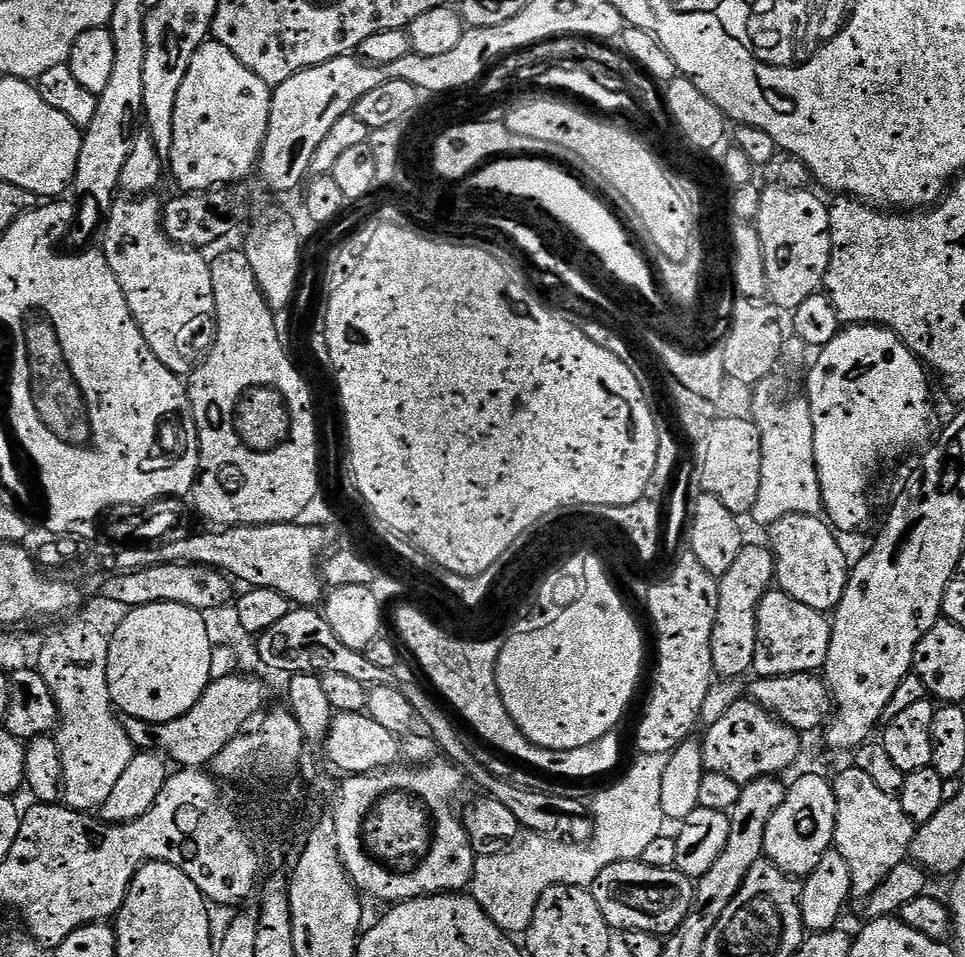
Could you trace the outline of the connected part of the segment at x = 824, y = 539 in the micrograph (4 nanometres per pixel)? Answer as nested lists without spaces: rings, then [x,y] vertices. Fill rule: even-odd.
[[[790,514],[786,518],[778,518],[768,529],[767,547],[772,550],[772,557],[776,560],[775,583],[779,591],[790,594],[798,602],[810,606],[810,610],[818,610],[825,614],[835,613],[838,602],[842,602],[842,594],[846,594],[846,582],[850,571],[850,559],[839,544],[837,533],[831,523],[820,516],[810,514]]]

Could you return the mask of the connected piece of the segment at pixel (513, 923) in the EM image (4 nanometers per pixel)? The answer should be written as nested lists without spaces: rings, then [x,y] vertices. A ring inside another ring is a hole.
[[[640,754],[637,757],[632,769],[617,784],[610,785],[597,798],[596,805],[591,805],[594,823],[588,843],[574,844],[553,840],[550,836],[528,834],[506,852],[477,859],[470,895],[502,931],[527,933],[546,890],[559,884],[588,888],[608,864],[640,860],[646,854],[646,846],[662,835],[666,825],[662,810],[662,773],[666,771],[668,756]]]

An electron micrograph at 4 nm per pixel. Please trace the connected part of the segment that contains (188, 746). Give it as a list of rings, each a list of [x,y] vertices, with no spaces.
[[[240,675],[213,679],[202,698],[198,698],[198,702],[194,702],[194,706],[186,714],[182,714],[182,718],[174,718],[165,724],[151,724],[142,718],[124,716],[124,729],[133,749],[161,753],[169,761],[177,760],[180,763],[177,765],[184,768],[203,769],[211,765],[212,759],[222,754],[222,746],[241,735],[249,727],[248,720],[255,721],[265,711],[264,703],[268,700],[268,692],[264,689],[263,682],[252,676]]]

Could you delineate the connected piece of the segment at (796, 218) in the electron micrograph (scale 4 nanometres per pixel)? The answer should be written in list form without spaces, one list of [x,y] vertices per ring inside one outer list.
[[[765,187],[754,221],[762,242],[768,282],[767,299],[776,308],[791,314],[806,298],[823,289],[832,253],[829,205],[823,204],[812,190]]]

